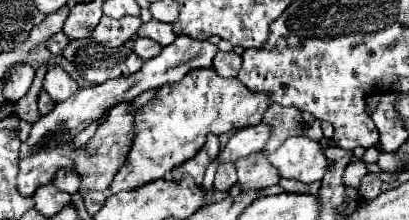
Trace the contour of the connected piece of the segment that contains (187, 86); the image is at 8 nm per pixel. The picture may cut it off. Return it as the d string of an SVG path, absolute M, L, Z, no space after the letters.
M214 68L192 70L180 82L164 84L158 96L142 108L138 138L134 138L134 148L130 148L122 170L118 170L110 184L110 194L134 190L146 182L166 178L176 166L190 160L204 146L208 134L236 132L254 126L260 122L266 106L270 106L266 94L246 90L236 78L220 78Z

